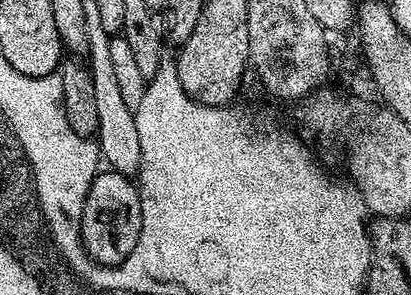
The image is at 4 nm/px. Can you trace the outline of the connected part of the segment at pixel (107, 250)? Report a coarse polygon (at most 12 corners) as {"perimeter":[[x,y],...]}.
{"perimeter":[[94,179],[79,213],[85,253],[121,264],[133,250],[133,184]]}

